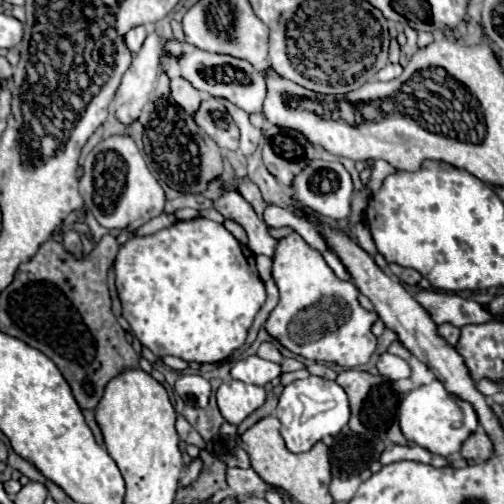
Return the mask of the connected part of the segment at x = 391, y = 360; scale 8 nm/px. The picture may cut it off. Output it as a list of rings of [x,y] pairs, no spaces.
[[[384,352],[378,360],[378,372],[384,378],[392,378],[392,380],[402,380],[402,378],[410,378],[410,364],[394,354]]]

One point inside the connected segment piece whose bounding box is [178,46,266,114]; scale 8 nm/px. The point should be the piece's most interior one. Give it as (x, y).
(243, 85)

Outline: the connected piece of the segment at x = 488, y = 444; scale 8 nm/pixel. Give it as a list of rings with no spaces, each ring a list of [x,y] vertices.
[[[476,430],[462,446],[460,454],[470,460],[470,462],[484,462],[488,458],[492,458],[494,454],[494,446],[492,446],[492,440],[490,436],[484,432],[484,430]]]

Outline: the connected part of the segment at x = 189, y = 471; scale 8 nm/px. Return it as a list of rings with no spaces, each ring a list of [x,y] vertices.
[[[196,458],[196,460],[192,460],[192,464],[190,466],[186,466],[184,468],[184,474],[182,474],[182,486],[186,486],[186,484],[190,484],[192,480],[196,480],[196,476],[198,476],[198,472],[200,472],[200,468],[202,468],[202,460],[200,458]]]

